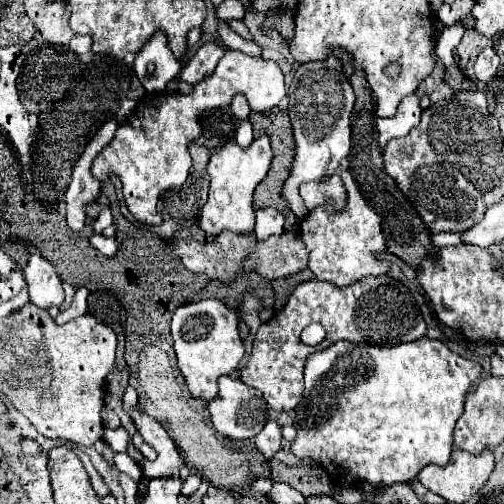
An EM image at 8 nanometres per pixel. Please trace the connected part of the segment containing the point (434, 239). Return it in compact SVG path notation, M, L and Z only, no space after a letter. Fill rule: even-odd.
M432 234L432 236L430 236L430 242L432 242L432 246L438 250L438 248L442 248L442 246L460 244L462 238L460 238L460 234Z

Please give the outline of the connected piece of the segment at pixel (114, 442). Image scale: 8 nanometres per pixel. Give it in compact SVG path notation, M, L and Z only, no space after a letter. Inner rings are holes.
M120 426L117 430L105 430L103 440L117 452L126 451L129 435L126 430Z

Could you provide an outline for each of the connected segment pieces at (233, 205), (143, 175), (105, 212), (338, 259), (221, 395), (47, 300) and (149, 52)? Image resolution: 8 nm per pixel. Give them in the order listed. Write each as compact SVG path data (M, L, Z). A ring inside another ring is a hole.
M256 138L250 148L240 148L236 142L226 142L224 146L212 153L207 166L210 176L208 200L200 214L199 226L212 236L219 232L232 230L236 234L252 234L254 230L254 208L252 208L252 192L258 182L264 180L272 160L270 138Z
M228 50L218 62L216 70L198 82L188 96L180 92L162 92L140 100L134 112L122 124L118 124L110 146L96 156L92 164L94 178L104 184L112 174L118 176L124 186L124 198L130 212L140 216L140 224L158 226L162 222L158 214L158 202L162 194L168 188L182 186L188 178L192 166L188 146L202 134L200 116L206 110L230 106L236 94L242 94L248 100L252 112L272 110L286 96L284 74L280 66L274 60L254 58L238 50Z
M104 206L102 208L102 212L100 212L100 216L96 218L96 222L94 222L94 232L96 234L100 234L106 226L110 226L112 224L112 218L110 218L110 206Z
M342 170L342 180L348 192L348 204L338 214L326 214L322 208L316 208L300 222L300 236L310 252L308 268L316 274L318 280L328 280L336 286L348 286L364 276L382 276L388 270L386 262L376 260L376 252L384 252L384 236L378 214L368 206L352 174Z
M222 376L220 378L220 392L208 404L208 410L212 414L214 428L222 436L228 436L228 438L234 438L234 440L254 438L264 428L264 424L268 422L268 404L266 404L264 396L260 394L260 390L248 388L236 376Z
M32 254L26 268L24 268L24 278L28 282L28 292L30 292L30 302L40 306L40 308L50 308L50 306L60 306L64 300L64 290L62 290L62 280L58 278L54 266L42 258L40 254Z
M160 30L152 34L152 38L144 44L144 50L140 50L134 60L136 76L148 92L162 92L166 84L178 76L180 68L180 62L168 46L168 38L164 38Z

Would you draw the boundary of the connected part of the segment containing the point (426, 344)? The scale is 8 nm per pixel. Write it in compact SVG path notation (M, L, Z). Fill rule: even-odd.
M426 336L404 342L392 348L378 348L370 344L334 342L322 352L308 356L304 366L304 400L296 408L294 426L298 436L292 444L292 452L298 458L312 458L324 466L332 478L340 484L368 480L372 484L398 484L414 480L416 474L428 466L444 466L450 460L454 446L454 424L464 412L466 394L480 378L482 366L476 360L468 360L440 340ZM314 390L338 390L334 402L324 402L322 396L314 398Z

